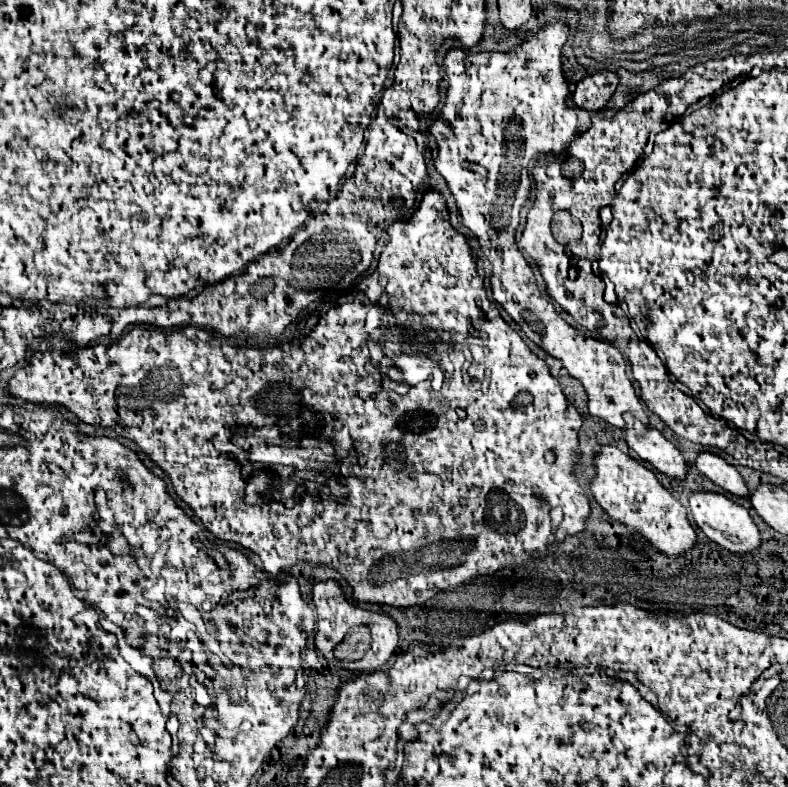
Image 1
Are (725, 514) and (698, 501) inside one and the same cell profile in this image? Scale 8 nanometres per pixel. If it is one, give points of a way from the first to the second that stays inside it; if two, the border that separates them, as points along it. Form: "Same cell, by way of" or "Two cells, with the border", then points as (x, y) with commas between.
Same cell, by way of (713, 509), (704, 504)

